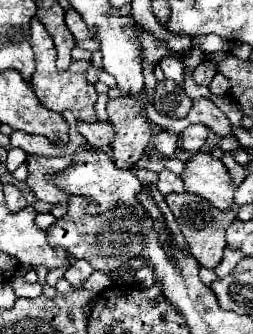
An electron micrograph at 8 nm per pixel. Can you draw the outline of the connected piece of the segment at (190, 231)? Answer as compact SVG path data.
M190 193L166 195L166 203L172 209L172 213L182 229L182 235L190 247L190 253L196 257L196 261L202 267L214 269L222 261L224 247L226 247L224 233L226 233L226 227L236 219L236 213L234 211L220 211L212 203L208 203L206 199L202 199L198 195L190 195Z

